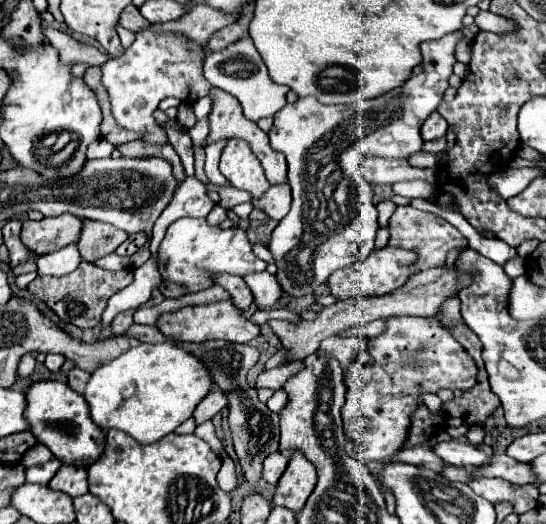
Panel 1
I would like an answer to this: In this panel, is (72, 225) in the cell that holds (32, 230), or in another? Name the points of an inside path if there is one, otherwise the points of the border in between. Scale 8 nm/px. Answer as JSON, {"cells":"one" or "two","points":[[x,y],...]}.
{"cells":"one","points":[[50,231],[64,224]]}

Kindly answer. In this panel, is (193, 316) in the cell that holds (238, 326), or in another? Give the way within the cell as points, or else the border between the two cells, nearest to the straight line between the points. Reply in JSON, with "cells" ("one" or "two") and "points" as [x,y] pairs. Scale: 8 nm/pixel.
{"cells":"one","points":[[215,324]]}

